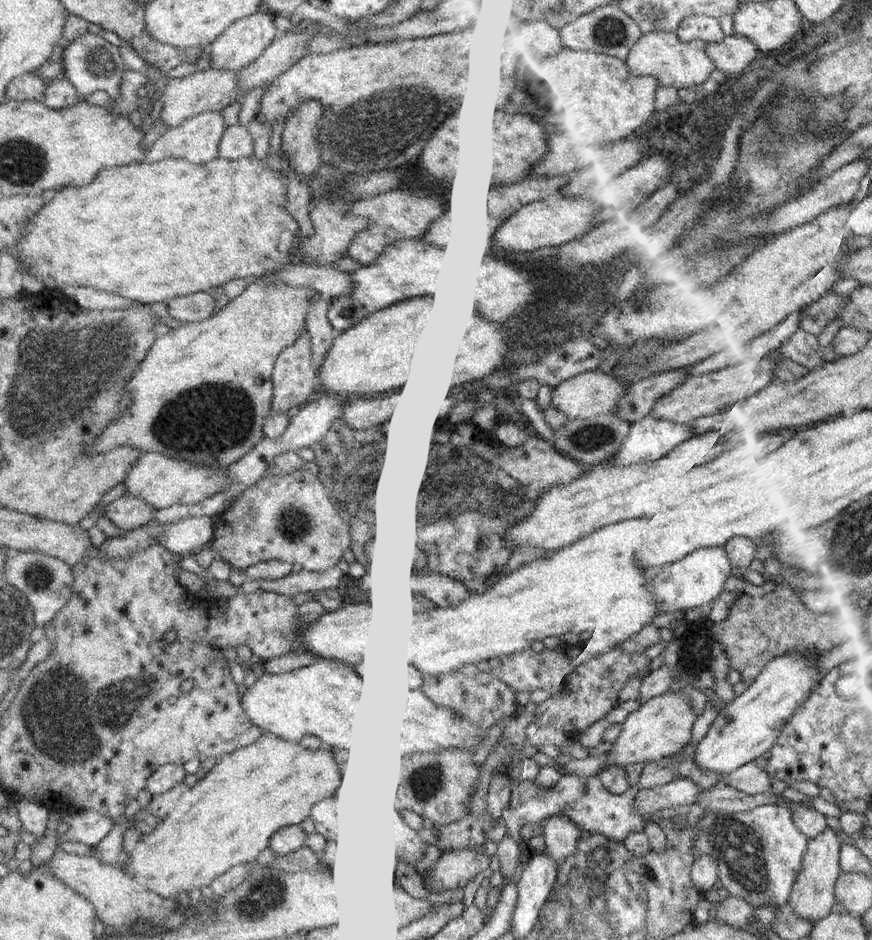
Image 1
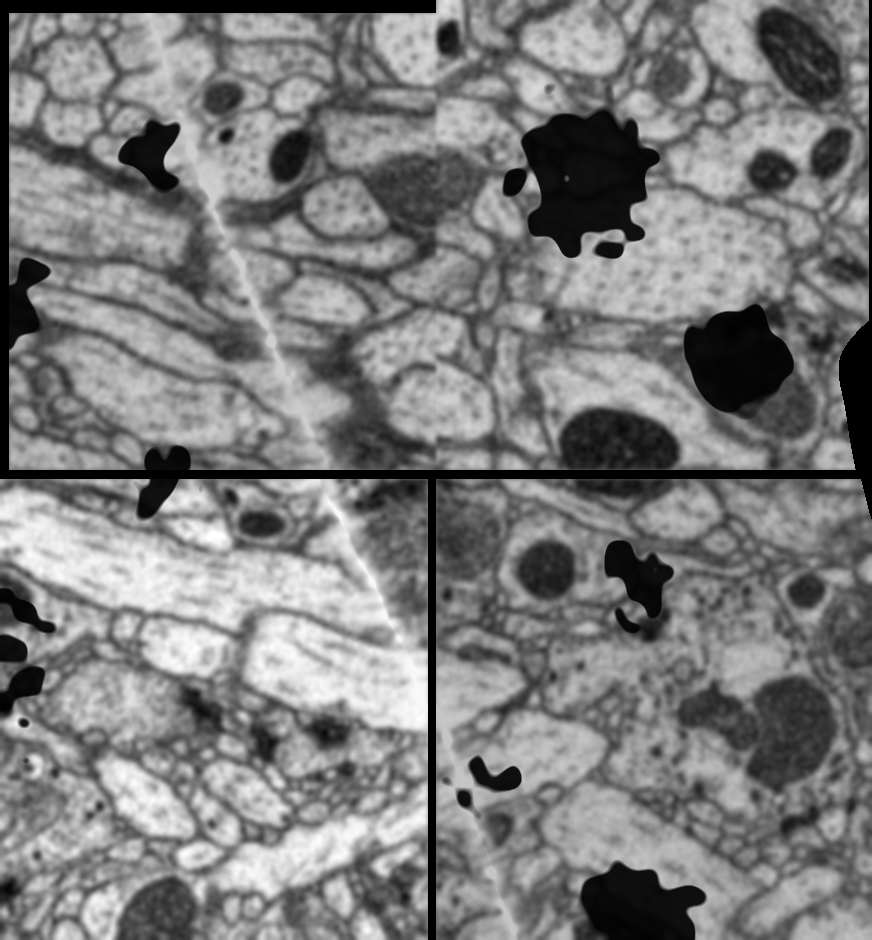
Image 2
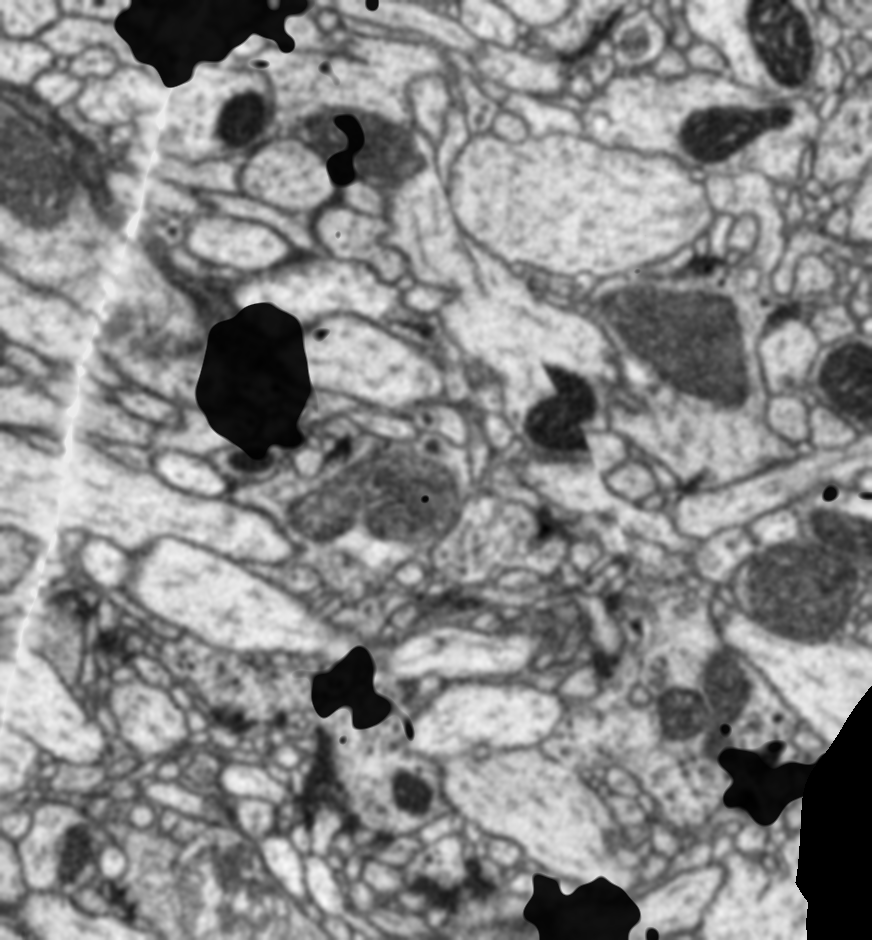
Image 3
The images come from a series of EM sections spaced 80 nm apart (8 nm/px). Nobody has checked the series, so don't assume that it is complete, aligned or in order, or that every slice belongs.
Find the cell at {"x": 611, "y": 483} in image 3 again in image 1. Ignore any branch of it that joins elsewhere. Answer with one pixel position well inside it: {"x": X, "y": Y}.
{"x": 129, "y": 513}

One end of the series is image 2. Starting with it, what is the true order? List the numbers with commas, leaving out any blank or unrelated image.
2, 1, 3

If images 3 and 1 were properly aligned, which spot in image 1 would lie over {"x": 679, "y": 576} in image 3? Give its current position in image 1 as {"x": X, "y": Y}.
{"x": 97, "y": 602}

